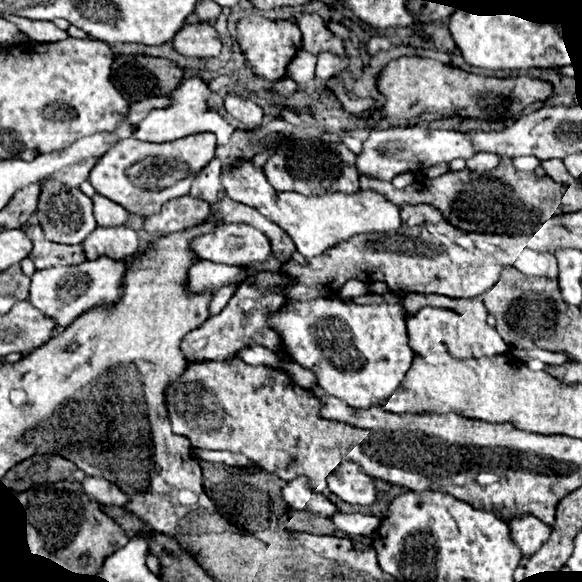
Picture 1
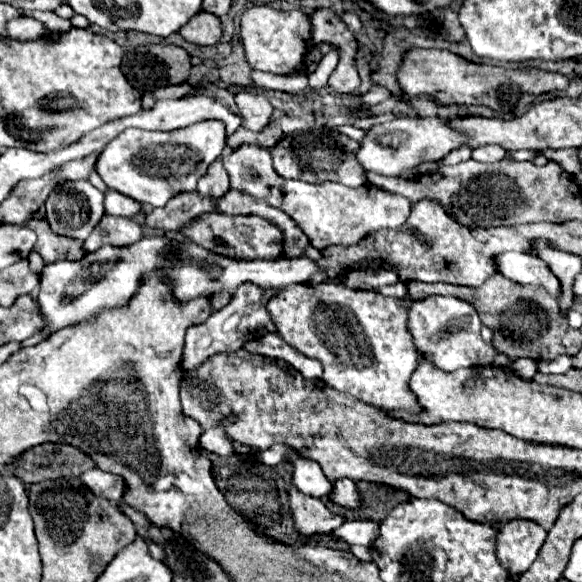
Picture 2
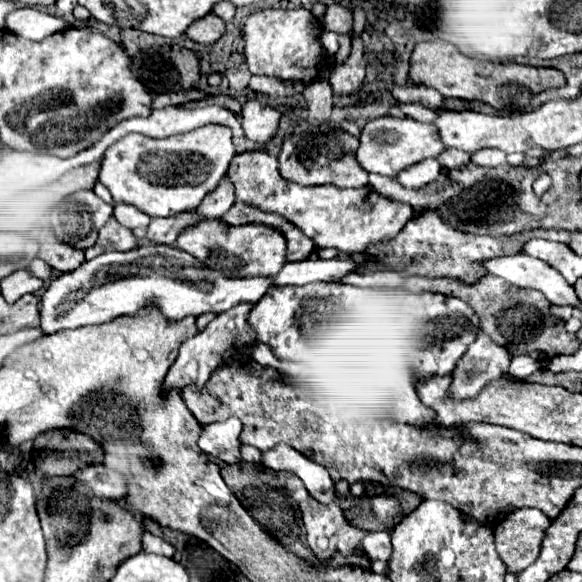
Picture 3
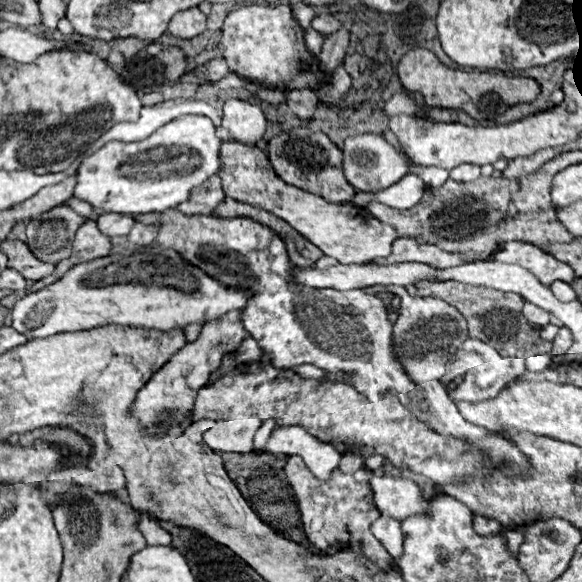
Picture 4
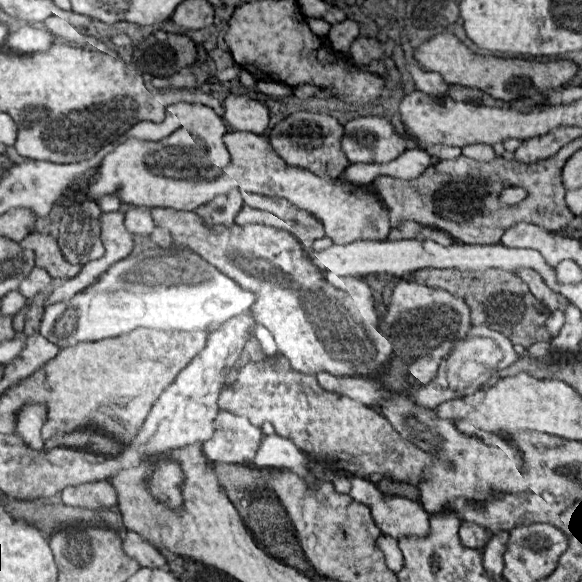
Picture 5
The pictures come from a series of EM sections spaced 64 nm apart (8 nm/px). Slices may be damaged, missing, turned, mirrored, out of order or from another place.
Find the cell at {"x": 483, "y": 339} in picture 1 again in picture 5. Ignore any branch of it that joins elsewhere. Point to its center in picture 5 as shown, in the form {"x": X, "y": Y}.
{"x": 423, "y": 323}

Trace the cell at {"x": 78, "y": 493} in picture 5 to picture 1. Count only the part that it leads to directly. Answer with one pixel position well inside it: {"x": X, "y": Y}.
{"x": 106, "y": 493}

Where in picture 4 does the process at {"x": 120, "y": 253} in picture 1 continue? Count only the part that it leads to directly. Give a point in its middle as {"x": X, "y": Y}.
{"x": 90, "y": 245}

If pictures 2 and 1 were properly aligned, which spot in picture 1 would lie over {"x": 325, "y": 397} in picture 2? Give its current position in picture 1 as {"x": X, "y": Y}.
{"x": 319, "y": 406}

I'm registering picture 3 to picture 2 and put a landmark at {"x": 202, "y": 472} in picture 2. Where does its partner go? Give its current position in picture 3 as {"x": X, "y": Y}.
{"x": 211, "y": 475}

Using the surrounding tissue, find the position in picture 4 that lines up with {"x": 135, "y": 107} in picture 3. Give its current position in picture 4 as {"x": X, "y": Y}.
{"x": 117, "y": 115}

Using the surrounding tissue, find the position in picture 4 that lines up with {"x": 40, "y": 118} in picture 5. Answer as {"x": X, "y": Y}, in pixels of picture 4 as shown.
{"x": 17, "y": 127}

